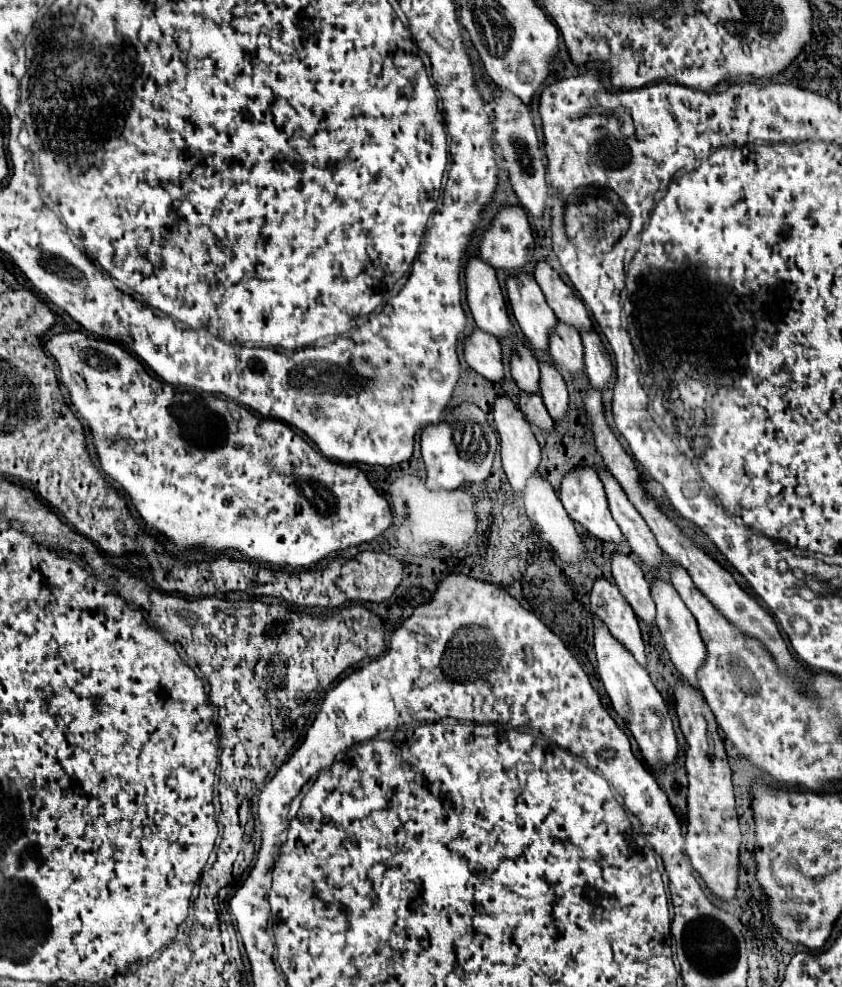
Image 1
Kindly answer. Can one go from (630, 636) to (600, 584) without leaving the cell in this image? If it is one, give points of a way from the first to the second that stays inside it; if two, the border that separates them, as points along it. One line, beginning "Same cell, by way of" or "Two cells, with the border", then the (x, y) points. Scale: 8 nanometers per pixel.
Same cell, by way of (621, 622), (606, 593)

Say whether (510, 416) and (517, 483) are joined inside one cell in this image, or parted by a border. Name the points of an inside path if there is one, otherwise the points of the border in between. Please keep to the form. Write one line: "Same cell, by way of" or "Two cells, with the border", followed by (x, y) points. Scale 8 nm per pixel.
Same cell, by way of (516, 450)

